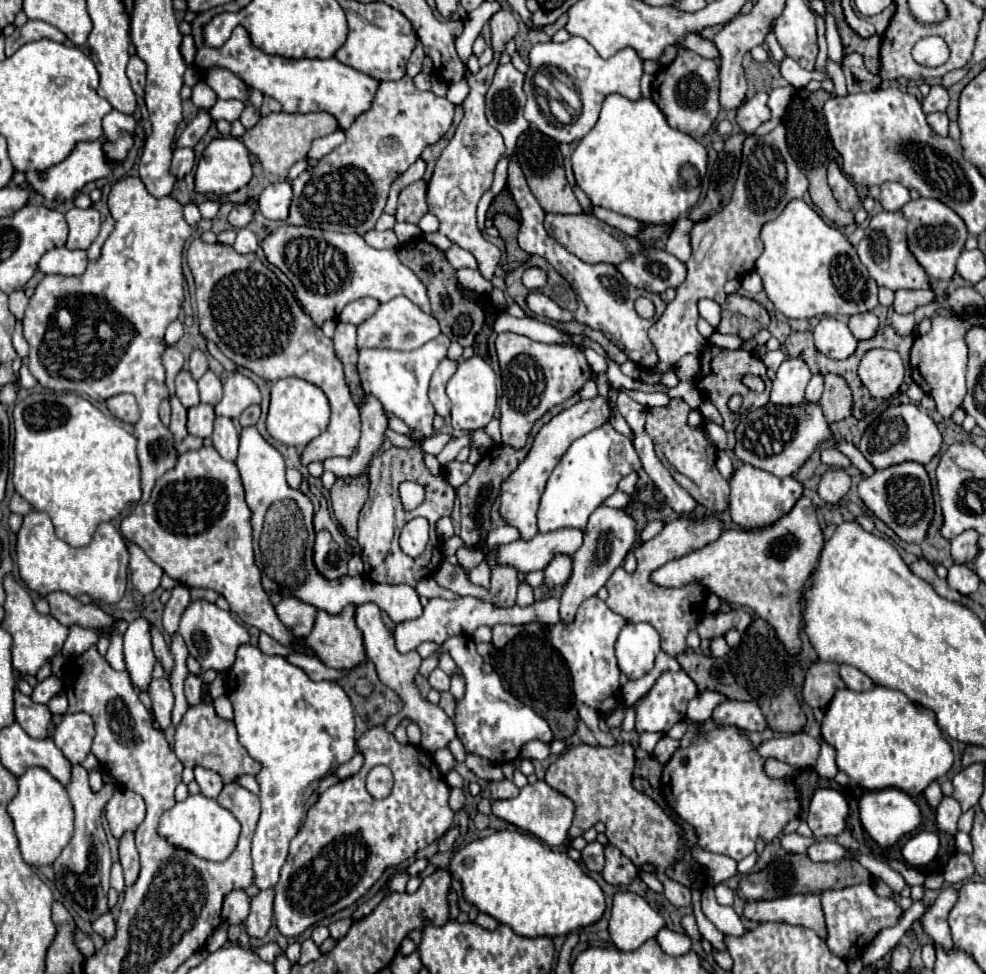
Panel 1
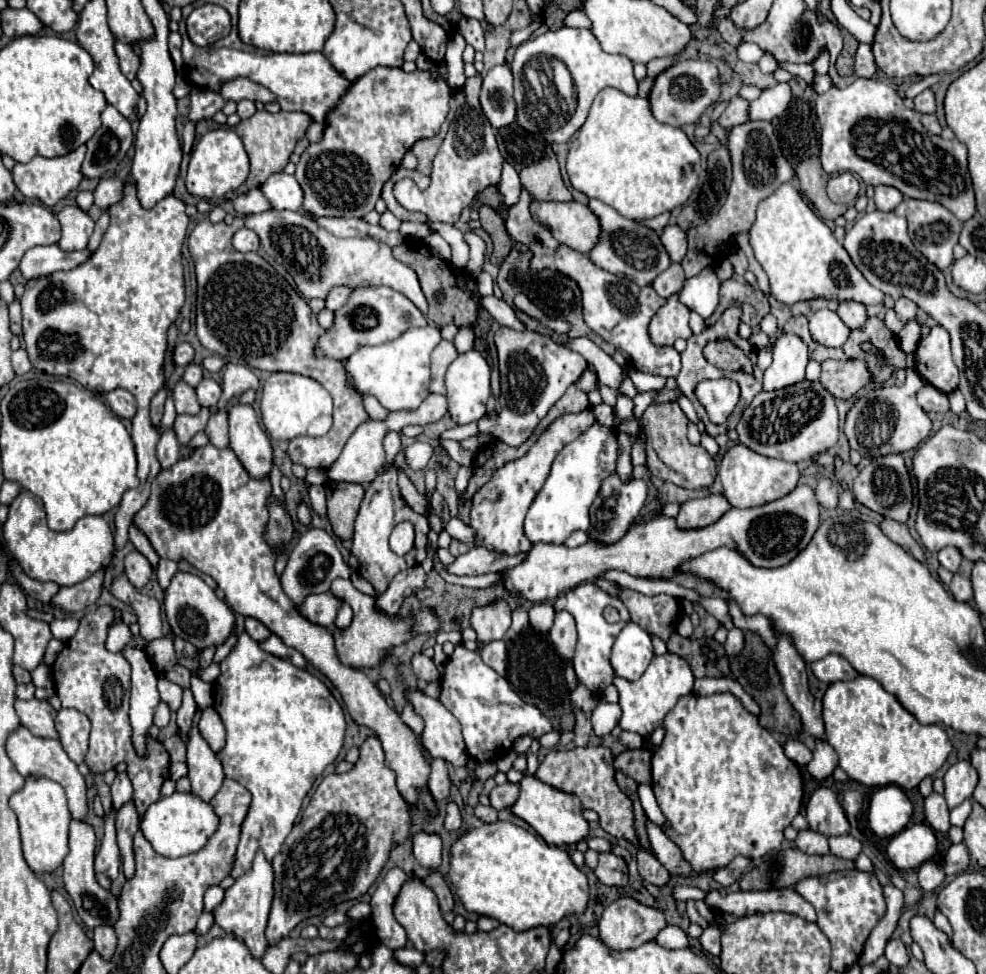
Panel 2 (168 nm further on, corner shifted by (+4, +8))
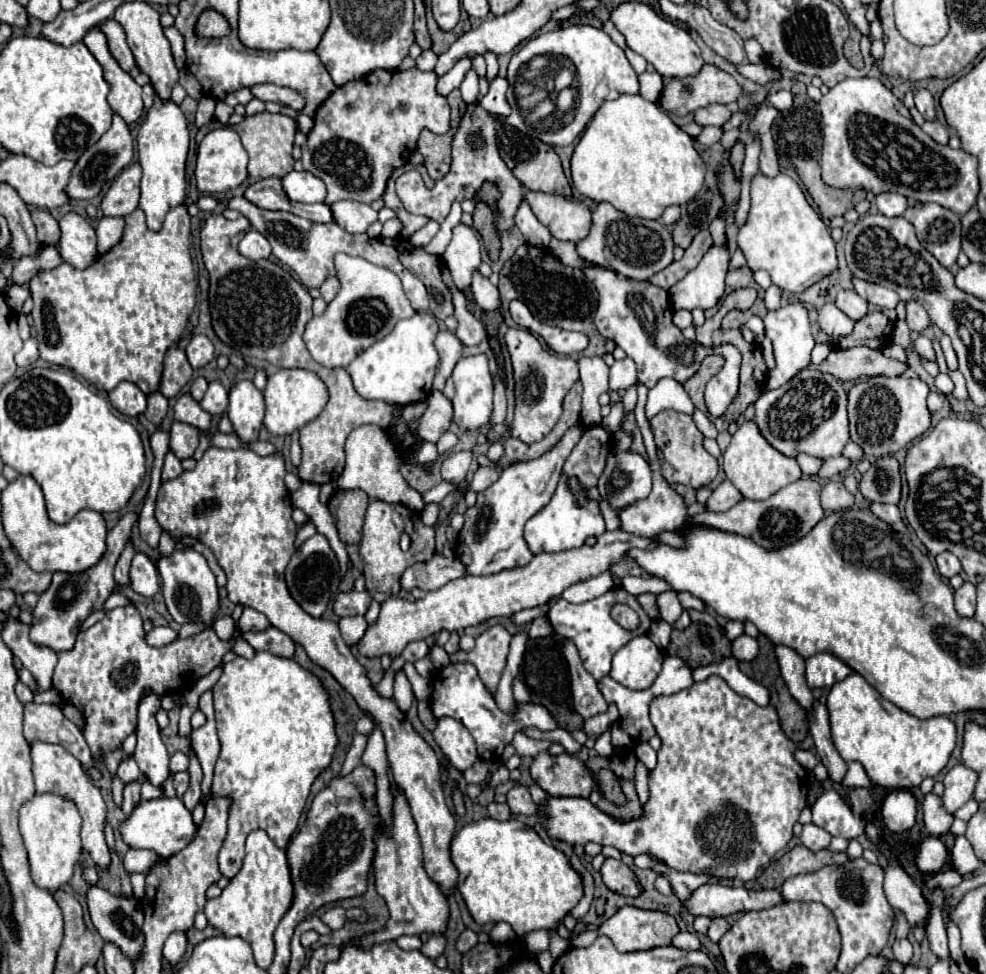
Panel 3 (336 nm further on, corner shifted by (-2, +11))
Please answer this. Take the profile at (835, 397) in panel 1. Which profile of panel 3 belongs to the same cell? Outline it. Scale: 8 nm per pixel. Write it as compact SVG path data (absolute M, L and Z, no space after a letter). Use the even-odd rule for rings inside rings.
M853 347L853 349L833 349L829 357L817 367L823 373L831 373L839 381L857 381L859 377L887 375L895 377L909 369L907 363L889 359L881 351L869 347Z

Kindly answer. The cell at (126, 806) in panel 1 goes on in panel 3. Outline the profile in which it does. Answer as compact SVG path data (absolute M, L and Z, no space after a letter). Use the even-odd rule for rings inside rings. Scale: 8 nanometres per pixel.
M125 757L121 763L119 763L119 769L117 769L117 775L123 783L131 783L131 781L137 781L141 777L141 771L135 763L133 757Z

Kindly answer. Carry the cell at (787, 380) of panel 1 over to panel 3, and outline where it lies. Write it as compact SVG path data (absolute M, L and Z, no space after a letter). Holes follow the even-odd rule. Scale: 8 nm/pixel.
M789 303L787 307L779 307L775 311L769 311L763 321L765 321L765 333L773 343L773 357L777 363L775 371L771 371L767 375L767 389L777 389L809 365L811 349L813 349L815 341L811 335L809 317L807 317L807 309L803 307L803 303Z

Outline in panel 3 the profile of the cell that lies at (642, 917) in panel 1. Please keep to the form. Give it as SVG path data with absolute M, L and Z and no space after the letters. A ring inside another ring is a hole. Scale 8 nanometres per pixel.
M625 905L613 917L609 917L597 929L597 933L607 935L621 953L629 953L671 945L673 937L679 933L679 927L667 913L643 911Z

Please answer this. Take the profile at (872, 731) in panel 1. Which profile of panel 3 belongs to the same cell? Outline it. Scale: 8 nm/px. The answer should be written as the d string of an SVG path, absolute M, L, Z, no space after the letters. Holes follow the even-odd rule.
M851 673L847 679L843 679L843 683L835 683L835 687L831 687L827 697L827 711L829 711L831 737L839 755L847 763L859 761L865 767L869 779L875 785L887 789L919 787L925 777L935 777L947 765L951 751L955 749L955 723L949 717L937 715L929 719L917 719L901 711L897 705L879 699L879 693L859 673Z

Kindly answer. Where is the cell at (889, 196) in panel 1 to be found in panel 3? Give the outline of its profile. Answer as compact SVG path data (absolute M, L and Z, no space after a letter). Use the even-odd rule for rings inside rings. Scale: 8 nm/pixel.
M881 193L877 195L877 209L887 217L899 217L907 209L907 199L899 193Z

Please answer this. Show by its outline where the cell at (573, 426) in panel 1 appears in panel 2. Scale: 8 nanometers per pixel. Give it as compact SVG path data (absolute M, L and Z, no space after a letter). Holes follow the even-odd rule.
M591 406L585 408L581 414L563 414L561 418L557 418L543 430L539 440L529 448L529 452L523 458L501 466L493 474L493 478L473 496L471 526L477 530L475 544L485 544L487 548L493 548L493 550L499 550L505 554L525 552L533 546L529 542L529 538L525 538L525 530L523 530L525 514L527 514L533 498L537 496L537 492L543 488L555 456L569 442L573 442L579 434L583 434L593 422L595 422L595 414L593 414Z

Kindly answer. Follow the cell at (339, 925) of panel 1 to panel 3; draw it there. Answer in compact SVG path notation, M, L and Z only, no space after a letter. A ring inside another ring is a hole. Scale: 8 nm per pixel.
M333 907L333 909L329 909L321 919L323 919L323 923L325 923L331 931L341 929L341 927L345 925L345 921L347 921L343 907Z

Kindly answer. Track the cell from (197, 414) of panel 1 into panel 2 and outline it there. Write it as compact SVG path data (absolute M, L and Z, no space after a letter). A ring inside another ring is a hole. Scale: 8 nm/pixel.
M201 408L199 414L193 414L193 416L191 414L179 414L175 418L175 424L173 424L173 430L177 434L179 444L181 446L187 446L187 442L191 440L193 434L205 430L209 416L211 416L211 412L207 408Z

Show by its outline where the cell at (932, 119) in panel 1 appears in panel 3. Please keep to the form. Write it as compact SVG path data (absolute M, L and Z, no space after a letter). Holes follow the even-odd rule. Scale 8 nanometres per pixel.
M925 121L925 125L923 125L921 129L923 129L927 135L931 135L931 139L935 139L937 143L947 145L949 133L947 133L947 129L945 129L939 121Z

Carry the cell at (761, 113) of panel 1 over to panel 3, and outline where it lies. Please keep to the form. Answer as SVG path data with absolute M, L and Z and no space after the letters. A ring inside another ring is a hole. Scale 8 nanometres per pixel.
M709 105L709 107L695 111L693 117L695 117L695 123L701 127L705 127L705 125L721 127L731 117L731 111L725 105Z

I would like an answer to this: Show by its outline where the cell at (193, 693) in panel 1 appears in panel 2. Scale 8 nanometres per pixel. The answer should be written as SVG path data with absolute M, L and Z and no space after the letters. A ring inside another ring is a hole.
M185 688L183 690L183 706L177 710L177 726L179 726L179 732L183 736L189 734L189 728L191 728L191 720L193 720L195 710L197 710L197 704L195 704L193 692L189 688Z

